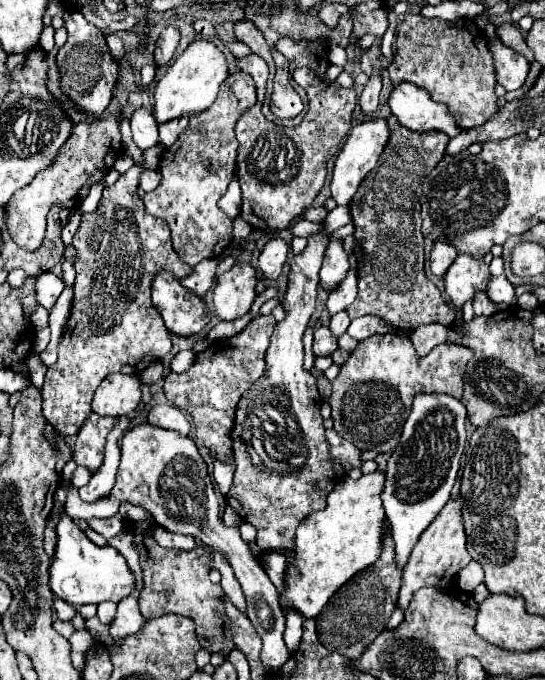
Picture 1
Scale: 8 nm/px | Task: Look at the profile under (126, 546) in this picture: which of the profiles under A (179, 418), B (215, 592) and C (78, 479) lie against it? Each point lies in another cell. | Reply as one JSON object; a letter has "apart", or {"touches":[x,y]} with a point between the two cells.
{"A":"apart","B":{"touches":[138,557]},"C":"apart"}

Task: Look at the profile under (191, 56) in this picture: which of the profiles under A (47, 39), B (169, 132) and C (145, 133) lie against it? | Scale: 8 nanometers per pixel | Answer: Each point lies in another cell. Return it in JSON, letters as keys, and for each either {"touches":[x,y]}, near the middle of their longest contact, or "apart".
{"A":"apart","B":{"touches":[173,119]},"C":{"touches":[154,118]}}

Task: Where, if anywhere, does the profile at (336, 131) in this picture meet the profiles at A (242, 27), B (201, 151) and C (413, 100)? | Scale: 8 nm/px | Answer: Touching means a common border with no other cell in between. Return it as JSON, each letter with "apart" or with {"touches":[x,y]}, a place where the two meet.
{"A":{"touches":[261,58]},"B":{"touches":[240,114]},"C":"apart"}

